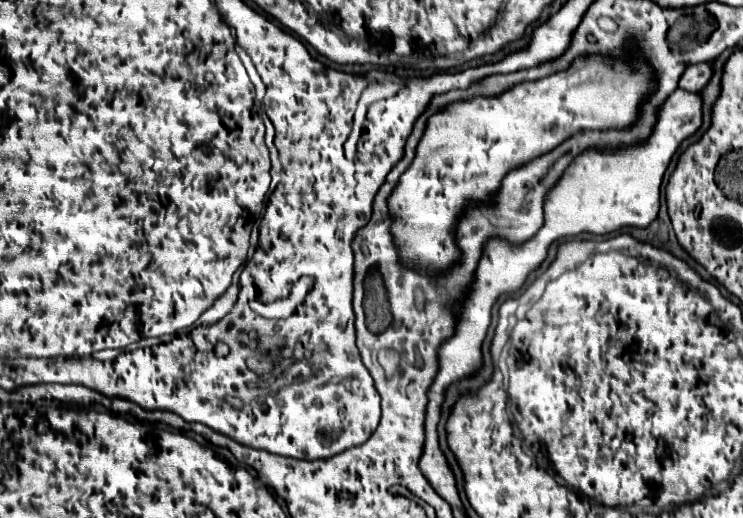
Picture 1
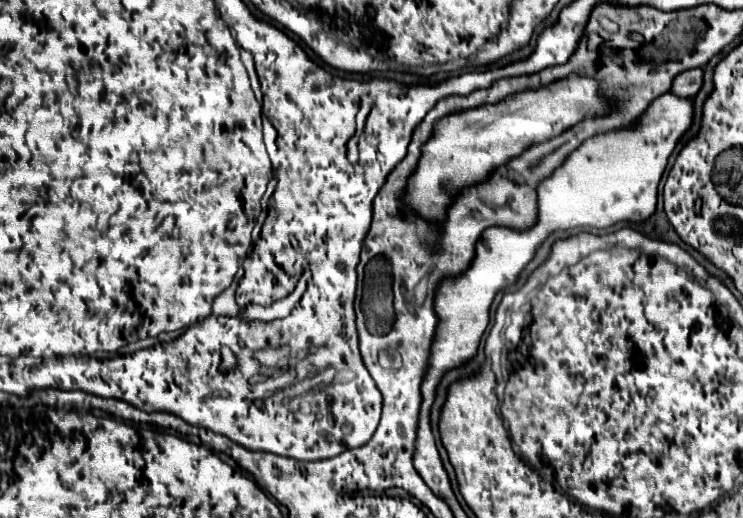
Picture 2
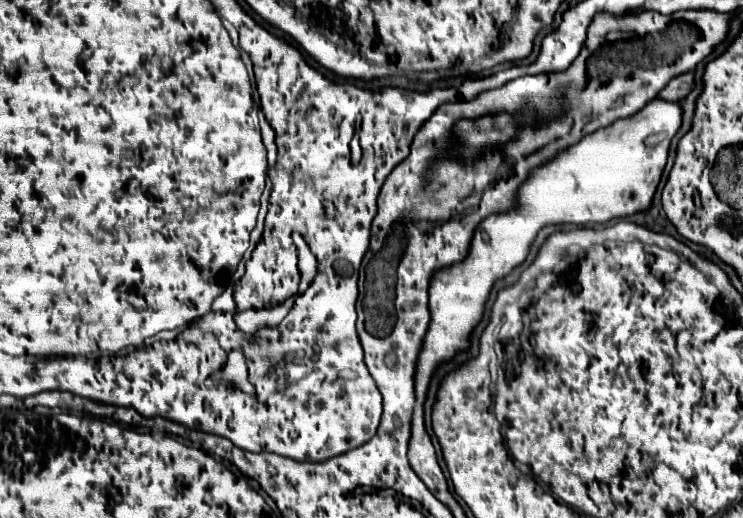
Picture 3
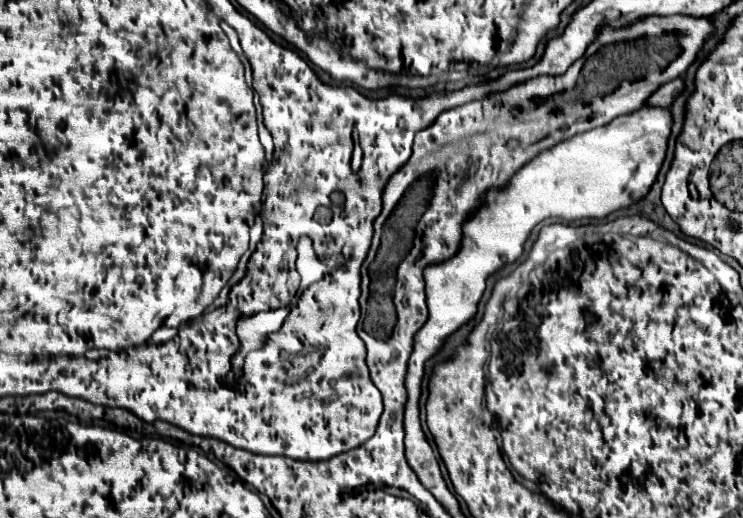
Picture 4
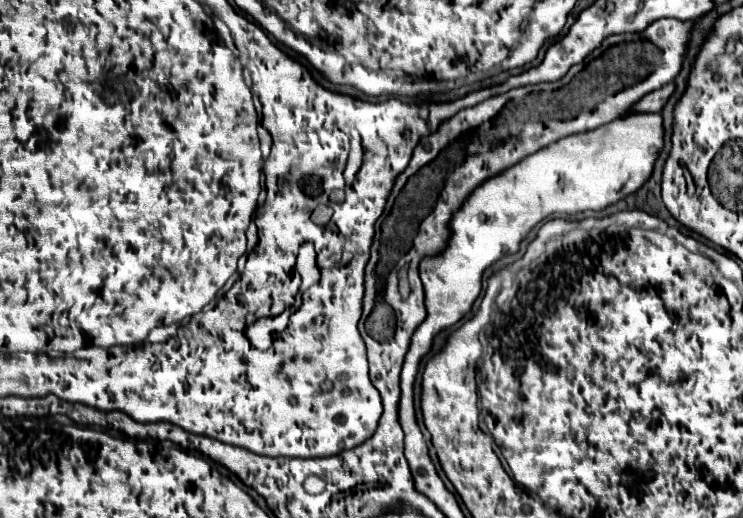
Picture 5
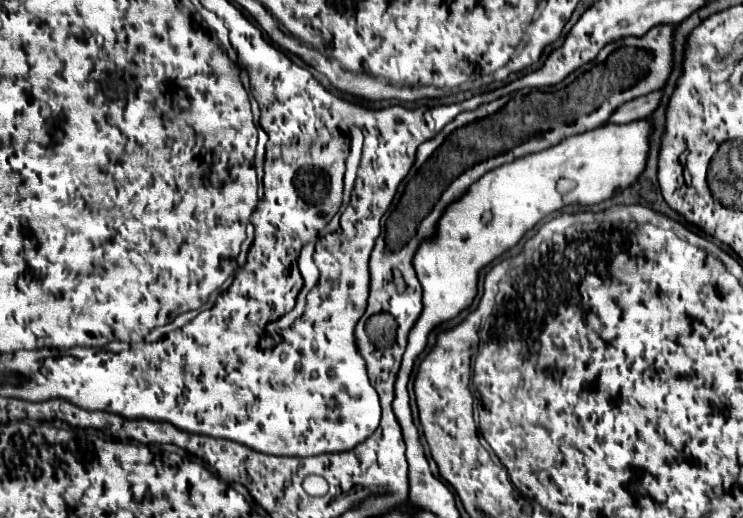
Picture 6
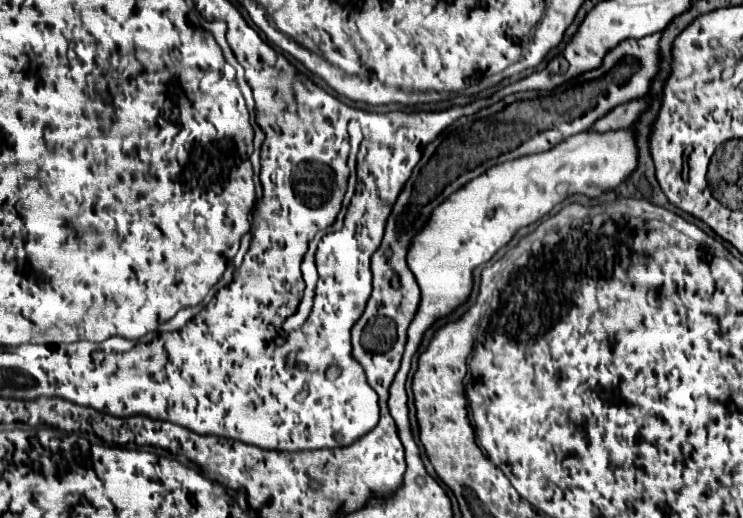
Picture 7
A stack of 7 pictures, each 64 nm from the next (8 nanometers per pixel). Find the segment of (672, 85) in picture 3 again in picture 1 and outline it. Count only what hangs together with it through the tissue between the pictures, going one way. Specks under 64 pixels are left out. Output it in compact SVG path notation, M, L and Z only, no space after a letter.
M700 62L700 64L690 64L686 72L680 78L680 88L688 92L700 92L712 78L712 64Z

